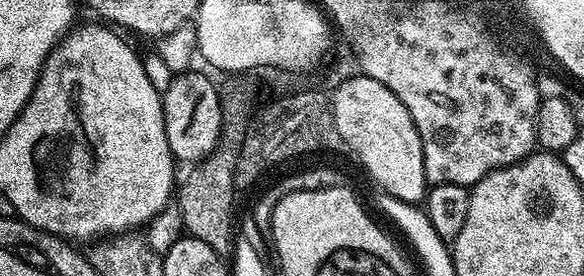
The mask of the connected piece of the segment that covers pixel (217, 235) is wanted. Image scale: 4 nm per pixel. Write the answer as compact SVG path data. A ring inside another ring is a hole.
M218 145L211 153L201 159L191 169L188 180L178 187L178 206L182 227L191 238L206 241L222 257L227 256L234 247L232 237L232 202L238 199L235 185L235 169L238 151L232 147Z

